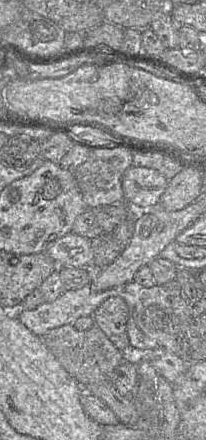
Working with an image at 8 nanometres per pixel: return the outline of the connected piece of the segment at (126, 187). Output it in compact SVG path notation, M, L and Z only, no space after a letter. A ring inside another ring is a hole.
M130 166L122 175L124 201L135 210L159 203L169 180L158 170Z

